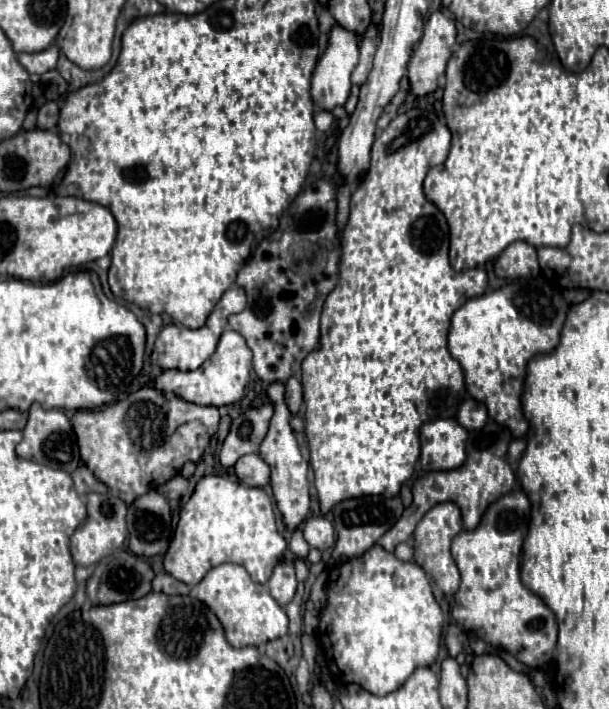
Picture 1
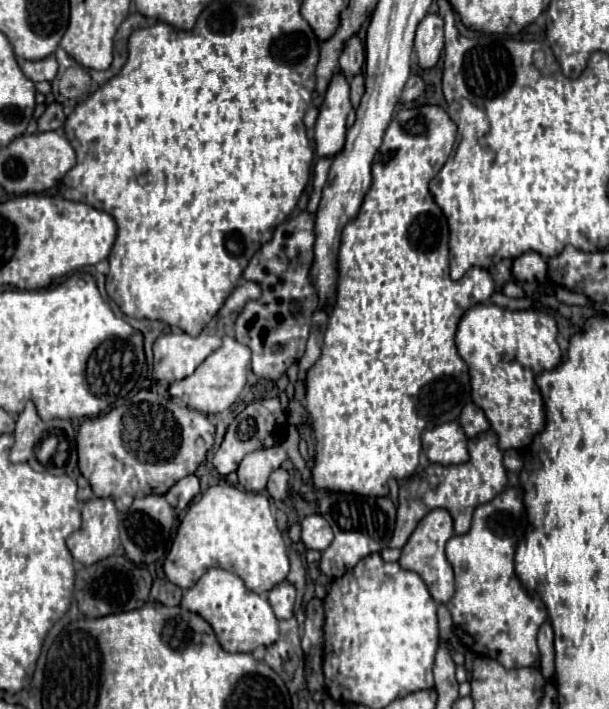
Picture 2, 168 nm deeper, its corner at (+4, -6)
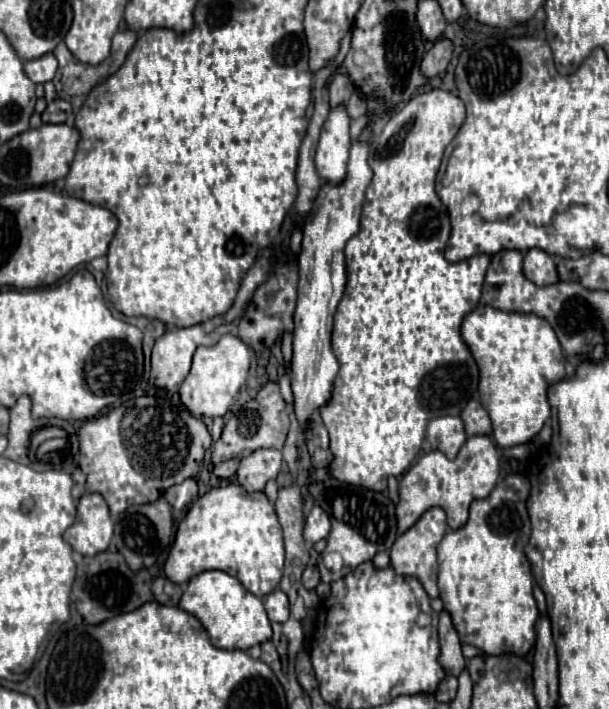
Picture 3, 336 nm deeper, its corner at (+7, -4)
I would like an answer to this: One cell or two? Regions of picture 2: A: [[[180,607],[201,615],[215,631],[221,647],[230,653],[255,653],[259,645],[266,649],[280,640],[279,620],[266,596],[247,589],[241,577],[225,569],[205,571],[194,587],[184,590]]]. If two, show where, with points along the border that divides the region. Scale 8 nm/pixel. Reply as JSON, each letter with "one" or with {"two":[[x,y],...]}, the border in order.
{"A":"one"}

